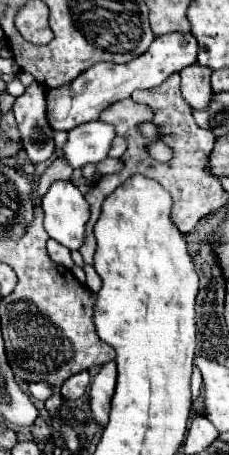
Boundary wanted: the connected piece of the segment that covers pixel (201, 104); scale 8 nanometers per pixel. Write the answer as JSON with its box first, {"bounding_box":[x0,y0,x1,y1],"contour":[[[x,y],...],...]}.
{"bounding_box":[179,64,213,110],"contour":[[[193,64],[181,70],[179,74],[181,74],[181,94],[185,102],[195,110],[207,110],[213,98],[211,70],[201,64]]]}

